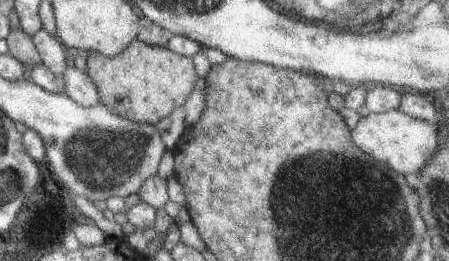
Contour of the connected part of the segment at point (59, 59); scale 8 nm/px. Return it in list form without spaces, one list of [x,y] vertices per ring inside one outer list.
[[[40,28],[32,37],[41,57],[41,63],[55,75],[62,75],[66,69],[66,57],[69,50],[54,33]]]

